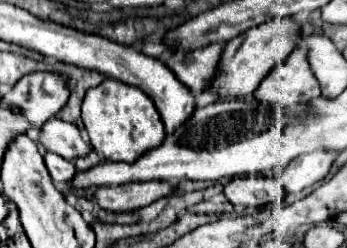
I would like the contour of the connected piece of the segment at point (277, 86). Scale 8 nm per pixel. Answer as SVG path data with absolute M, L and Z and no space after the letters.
M294 49L268 73L268 77L264 77L260 87L254 91L256 101L272 103L284 109L296 103L306 103L318 95L320 89L308 65L304 49Z

